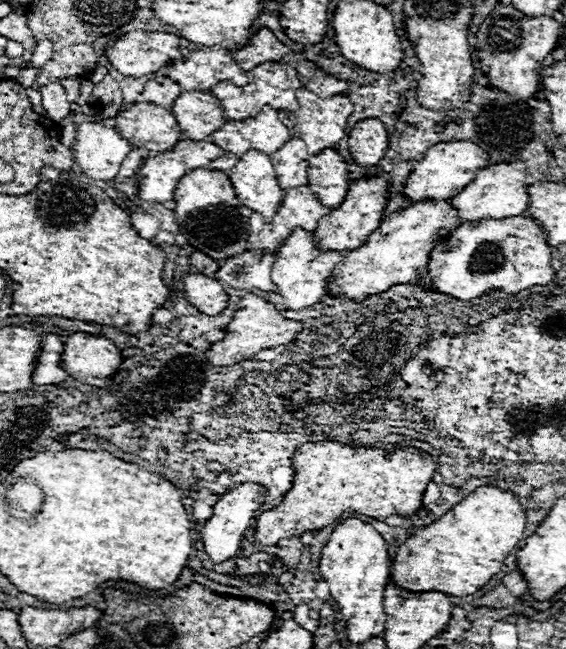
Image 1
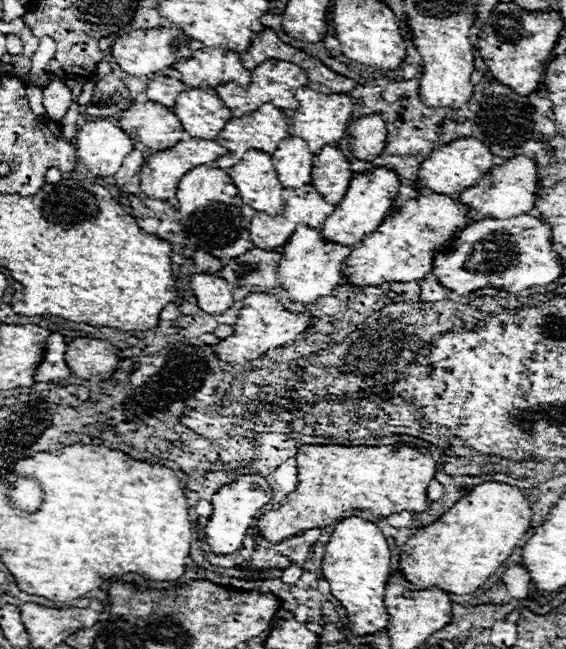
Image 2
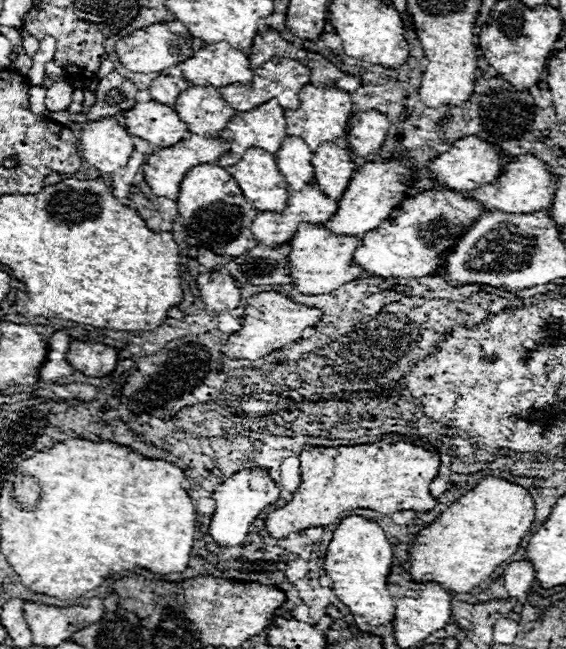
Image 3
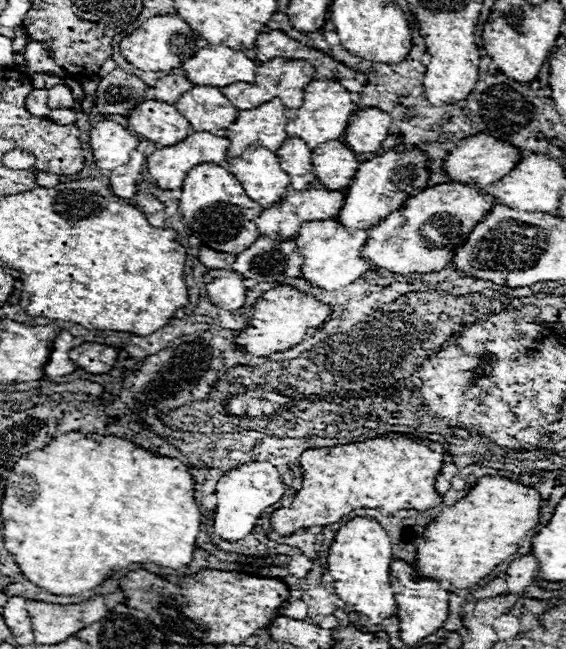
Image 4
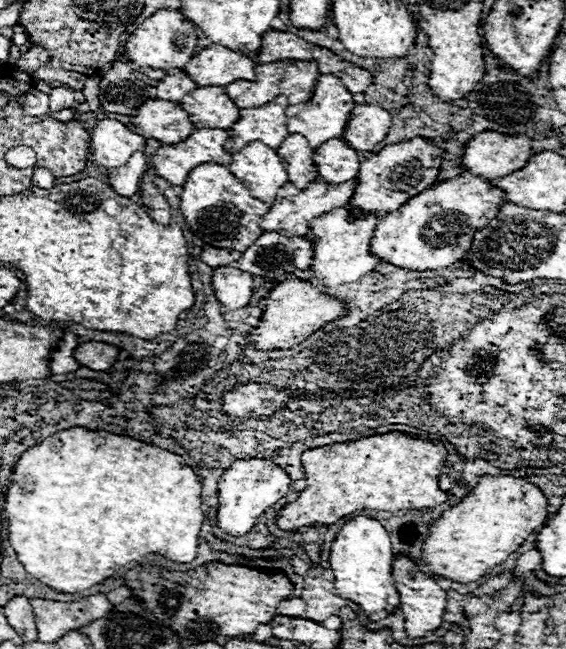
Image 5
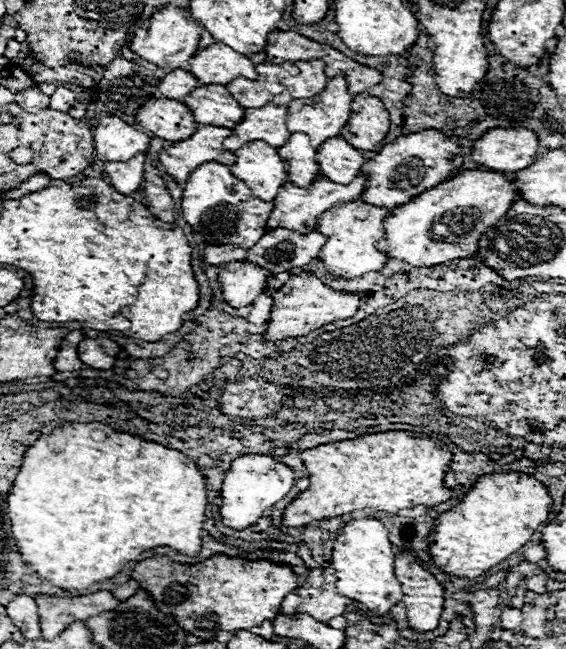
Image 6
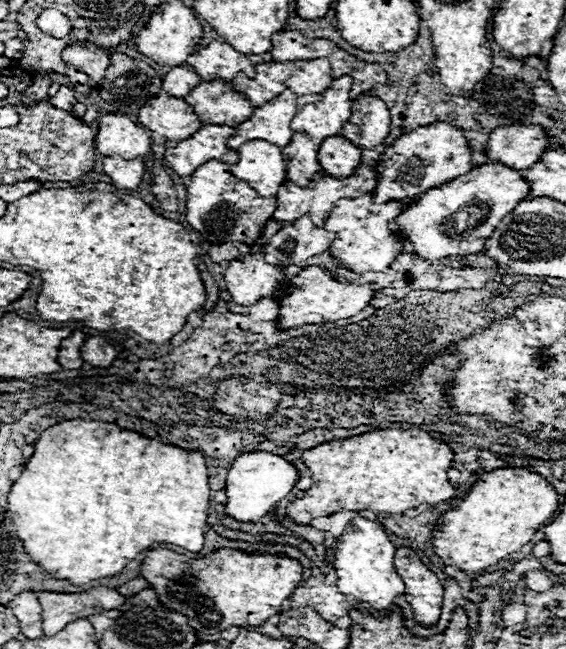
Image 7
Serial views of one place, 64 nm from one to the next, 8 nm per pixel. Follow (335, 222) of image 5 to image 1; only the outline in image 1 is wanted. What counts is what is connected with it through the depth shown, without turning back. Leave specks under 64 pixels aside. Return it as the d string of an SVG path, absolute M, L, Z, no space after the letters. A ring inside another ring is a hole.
M294 230L284 244L276 250L276 264L272 266L272 280L278 286L278 294L282 294L286 308L298 310L312 306L316 302L322 302L328 294L328 280L336 268L336 264L344 258L344 252L332 252L332 250L320 250L314 244L314 234L308 230Z

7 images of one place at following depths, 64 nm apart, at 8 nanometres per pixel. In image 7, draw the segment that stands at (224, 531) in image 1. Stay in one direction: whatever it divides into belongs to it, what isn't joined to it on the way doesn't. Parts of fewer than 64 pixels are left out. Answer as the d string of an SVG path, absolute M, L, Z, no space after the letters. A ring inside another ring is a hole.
M246 452L240 454L226 478L226 512L238 522L252 522L266 516L274 504L290 494L298 482L298 470L294 464L272 452Z

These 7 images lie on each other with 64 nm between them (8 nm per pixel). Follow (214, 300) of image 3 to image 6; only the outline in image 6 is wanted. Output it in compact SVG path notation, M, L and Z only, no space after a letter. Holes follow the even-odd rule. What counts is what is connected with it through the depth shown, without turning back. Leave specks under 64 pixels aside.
M242 260L242 262L228 262L226 266L222 266L218 280L222 284L226 302L232 308L240 308L250 306L266 290L264 280L270 276L272 274L260 268L258 264L248 264L246 260Z

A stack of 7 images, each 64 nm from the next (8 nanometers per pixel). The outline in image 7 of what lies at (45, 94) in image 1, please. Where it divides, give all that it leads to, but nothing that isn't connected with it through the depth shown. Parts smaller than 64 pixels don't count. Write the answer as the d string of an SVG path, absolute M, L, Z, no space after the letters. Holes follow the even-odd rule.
M60 86L60 90L50 96L50 102L54 108L60 108L60 110L72 110L72 106L76 104L76 98L74 98L74 90L68 88L68 86Z

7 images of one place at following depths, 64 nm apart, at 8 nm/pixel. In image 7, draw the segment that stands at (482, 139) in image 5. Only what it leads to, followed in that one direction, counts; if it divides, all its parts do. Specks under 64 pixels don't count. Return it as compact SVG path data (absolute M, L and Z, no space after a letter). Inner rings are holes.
M514 124L496 128L490 134L486 154L492 162L502 162L514 170L528 170L550 146L550 138L542 126Z

